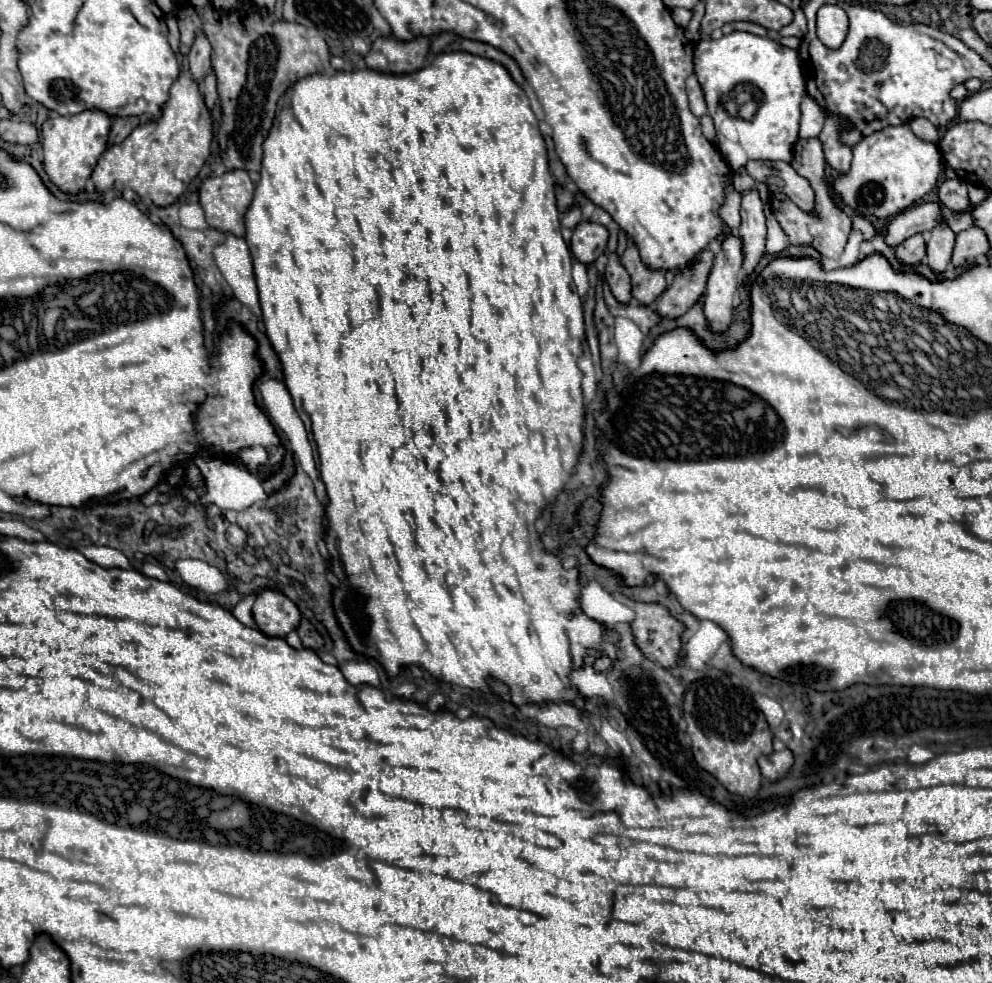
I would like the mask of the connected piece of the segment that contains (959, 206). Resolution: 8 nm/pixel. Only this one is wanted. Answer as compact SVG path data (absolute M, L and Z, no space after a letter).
M960 178L944 180L938 186L938 196L940 196L940 202L952 212L966 212L972 208L972 202L968 200L968 186Z

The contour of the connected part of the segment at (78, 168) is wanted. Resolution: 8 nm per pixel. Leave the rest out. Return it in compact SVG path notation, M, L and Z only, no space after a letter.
M84 110L70 118L56 116L48 118L42 126L42 150L44 170L50 180L66 194L78 194L84 190L92 168L106 150L106 138L112 126L112 118L100 110Z

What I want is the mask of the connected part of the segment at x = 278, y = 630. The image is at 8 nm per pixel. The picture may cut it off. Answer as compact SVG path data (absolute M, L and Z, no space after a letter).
M262 590L252 606L254 620L266 636L284 638L300 624L300 612L288 596L276 590Z

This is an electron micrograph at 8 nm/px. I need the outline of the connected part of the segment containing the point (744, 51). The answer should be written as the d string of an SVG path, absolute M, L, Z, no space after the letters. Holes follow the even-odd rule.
M732 32L718 40L700 40L696 44L694 74L716 126L718 150L734 172L748 160L792 162L792 146L798 140L800 100L806 94L796 50L750 32ZM748 100L758 102L758 114L752 120L736 114L736 108Z

